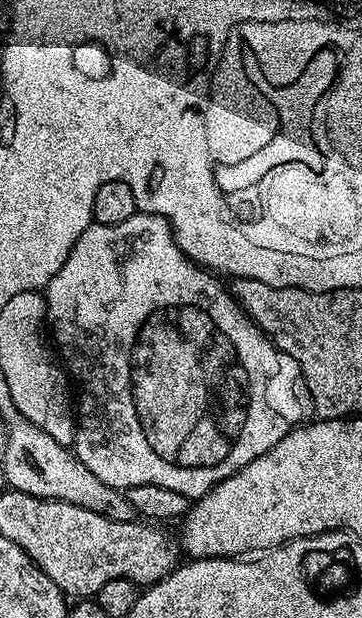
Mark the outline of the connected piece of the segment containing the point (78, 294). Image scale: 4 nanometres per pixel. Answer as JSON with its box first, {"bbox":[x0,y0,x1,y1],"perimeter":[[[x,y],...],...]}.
{"bbox":[44,212,311,500],"perimeter":[[[139,212],[128,216],[128,220],[121,224],[91,224],[82,233],[80,240],[76,240],[72,252],[68,252],[68,260],[60,264],[60,272],[56,272],[56,276],[52,276],[50,283],[44,287],[45,321],[48,330],[54,333],[53,345],[69,377],[73,381],[75,378],[78,384],[72,453],[84,464],[84,468],[88,468],[88,472],[96,472],[104,484],[123,492],[129,492],[140,484],[156,484],[160,488],[172,488],[172,492],[180,492],[188,499],[197,500],[240,468],[252,464],[252,460],[264,456],[264,452],[280,444],[288,432],[303,425],[311,417],[310,393],[302,379],[300,364],[296,364],[292,356],[274,347],[272,339],[248,317],[229,289],[225,285],[221,286],[217,280],[209,269],[186,257],[176,244],[174,232],[166,218]]]}

